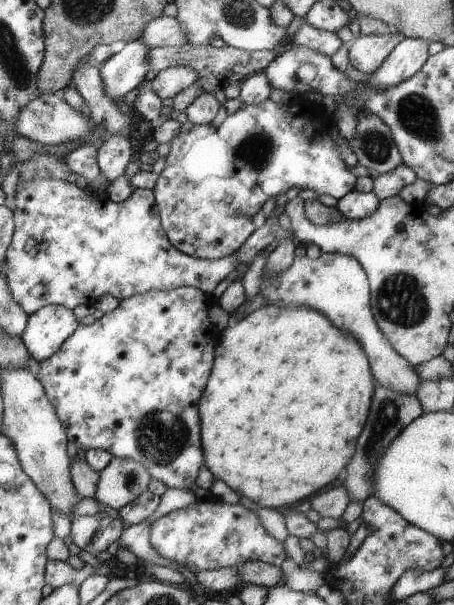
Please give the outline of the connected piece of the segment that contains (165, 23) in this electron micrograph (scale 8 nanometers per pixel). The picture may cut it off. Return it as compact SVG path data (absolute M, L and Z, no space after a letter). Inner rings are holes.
M161 16L148 23L146 29L140 35L140 39L150 48L161 46L178 46L186 41L182 27L174 17Z

